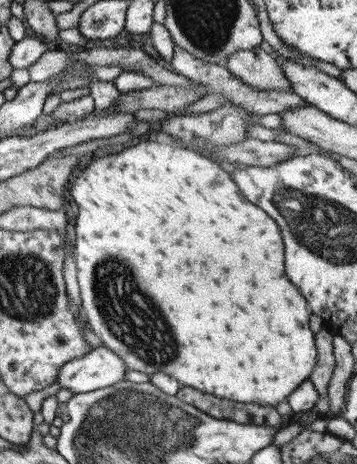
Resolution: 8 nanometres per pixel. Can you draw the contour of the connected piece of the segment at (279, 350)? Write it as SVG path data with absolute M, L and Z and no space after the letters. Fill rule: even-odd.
M143 140L137 145L133 145L128 148L124 148L118 153L111 153L104 155L103 157L91 157L88 156L85 160L85 166L80 175L76 177L76 181L70 186L70 194L74 197L76 204L78 204L78 219L76 219L76 243L75 243L75 258L76 268L78 269L77 280L80 287L80 297L82 311L86 318L86 323L89 325L89 329L100 339L101 345L111 349L117 356L120 356L128 369L134 369L134 371L140 371L140 373L146 373L152 375L153 373L165 373L171 375L174 379L177 379L182 385L193 387L194 389L203 391L215 395L216 397L226 397L227 400L234 400L242 403L260 404L265 406L274 406L280 401L287 399L287 397L304 381L308 380L312 373L313 367L316 365L318 359L318 352L316 352L315 335L311 331L308 321L310 319L311 310L308 307L306 299L298 293L298 289L288 281L286 273L284 273L284 247L282 247L282 235L278 231L278 225L256 205L248 203L248 199L244 199L244 195L240 193L240 189L236 187L236 182L233 180L230 172L227 171L216 160L203 156L199 152L195 152L192 149L180 146L173 146L172 144L161 143L152 140ZM148 307L156 309L158 315L148 315Z

